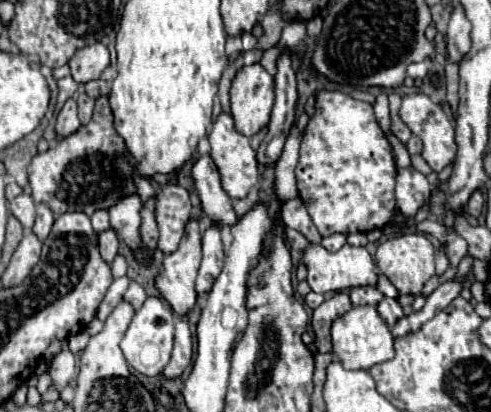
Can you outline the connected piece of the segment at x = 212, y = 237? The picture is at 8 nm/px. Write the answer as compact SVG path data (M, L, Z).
M207 226L205 234L203 234L203 262L199 268L199 276L197 276L197 294L201 296L203 292L209 292L217 274L221 272L223 266L223 246L221 246L221 236L219 236L219 226Z

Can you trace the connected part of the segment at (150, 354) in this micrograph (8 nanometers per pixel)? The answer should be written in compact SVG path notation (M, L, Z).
M149 296L139 312L135 312L133 322L129 324L129 330L125 332L125 338L121 342L121 350L135 370L139 370L145 376L157 376L163 372L163 368L169 362L171 348L173 348L173 328L175 328L175 316L171 306L157 296Z

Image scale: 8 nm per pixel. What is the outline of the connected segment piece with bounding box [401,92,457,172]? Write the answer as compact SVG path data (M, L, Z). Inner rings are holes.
M423 92L407 94L401 104L401 120L407 124L407 128L417 134L423 143L422 157L425 162L435 170L441 172L449 162L453 162L453 154L457 152L457 142L455 142L455 126L453 122L445 116L441 104L431 102L431 98Z

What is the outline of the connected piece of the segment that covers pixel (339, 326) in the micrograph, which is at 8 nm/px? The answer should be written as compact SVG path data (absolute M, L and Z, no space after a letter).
M353 306L331 326L333 354L347 370L369 370L371 366L393 358L393 336L385 320L373 306Z

